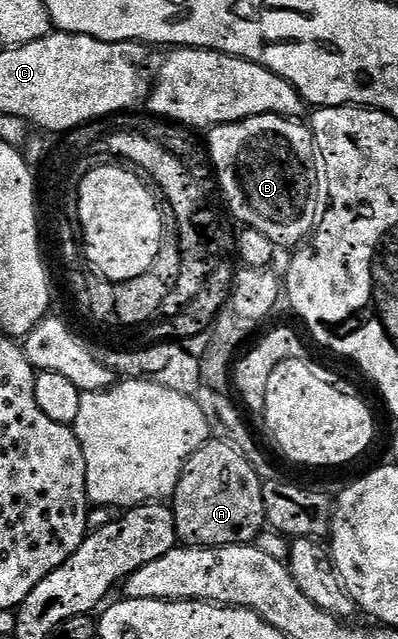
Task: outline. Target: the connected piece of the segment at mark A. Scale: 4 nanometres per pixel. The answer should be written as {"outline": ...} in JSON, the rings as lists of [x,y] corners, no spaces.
{"outline":[[[210,439],[185,462],[181,470],[176,493],[170,500],[170,507],[176,523],[176,539],[189,548],[225,548],[231,544],[255,542],[266,528],[262,506],[264,480],[256,473],[257,465],[244,457],[237,448],[221,440]]]}

